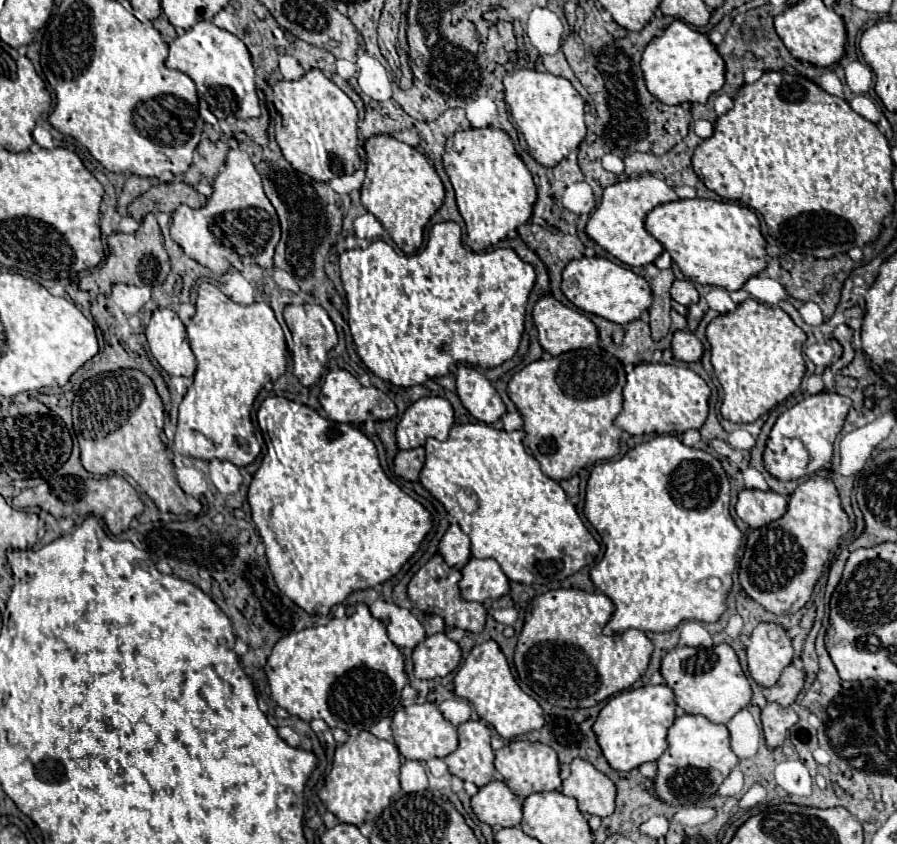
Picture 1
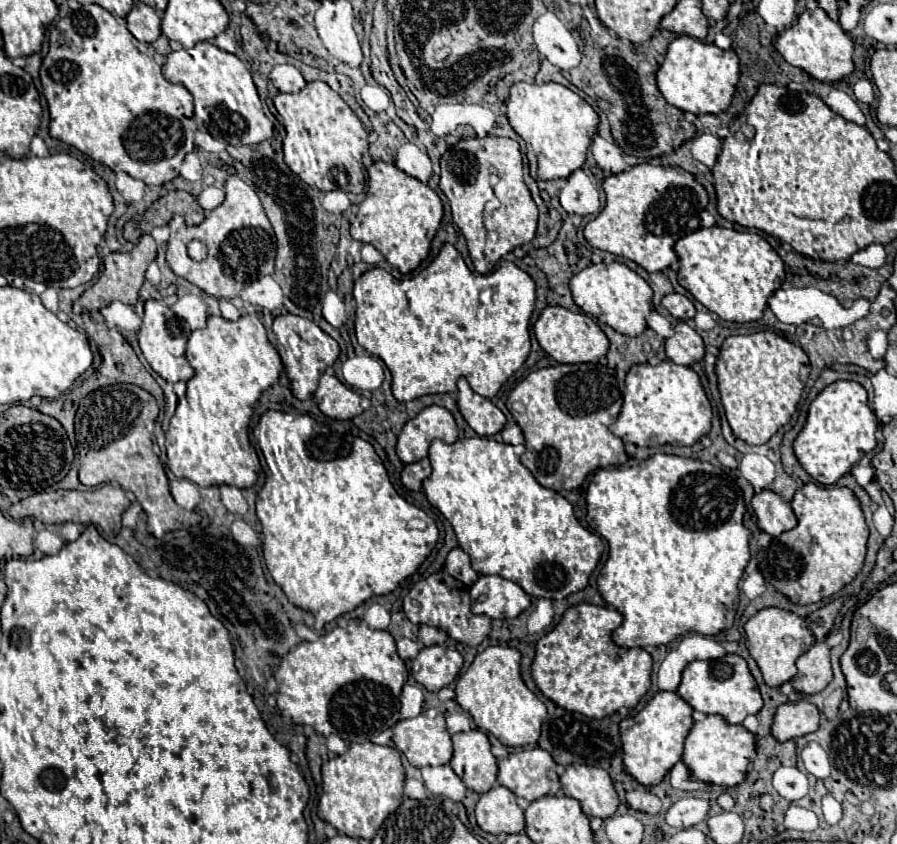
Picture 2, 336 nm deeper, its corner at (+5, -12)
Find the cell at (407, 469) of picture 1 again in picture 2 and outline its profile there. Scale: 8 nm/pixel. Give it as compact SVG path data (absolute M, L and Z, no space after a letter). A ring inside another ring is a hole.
M427 458L419 460L419 462L413 462L413 464L407 464L401 472L401 482L407 490L419 490L421 488L421 482L431 474L431 464Z

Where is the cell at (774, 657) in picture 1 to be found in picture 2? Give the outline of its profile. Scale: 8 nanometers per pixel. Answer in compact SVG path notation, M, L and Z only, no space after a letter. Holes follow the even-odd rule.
M765 608L753 618L747 620L745 624L745 634L747 634L747 648L753 660L757 662L763 680L767 686L781 686L783 682L791 680L797 674L795 660L805 654L811 644L813 644L813 634L807 628L807 622L791 612L779 610L779 608Z

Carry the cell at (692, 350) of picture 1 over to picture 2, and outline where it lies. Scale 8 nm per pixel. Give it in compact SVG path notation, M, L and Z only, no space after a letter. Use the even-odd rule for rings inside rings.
M679 322L675 326L675 334L665 340L665 354L675 364L691 366L695 362L701 362L705 356L703 340L691 326L687 326L685 322Z

